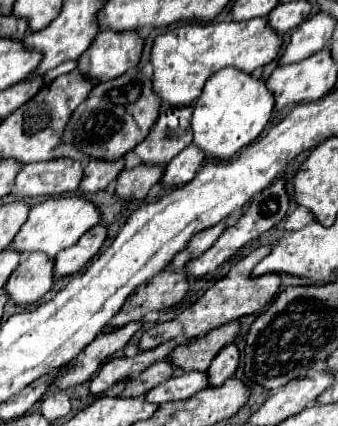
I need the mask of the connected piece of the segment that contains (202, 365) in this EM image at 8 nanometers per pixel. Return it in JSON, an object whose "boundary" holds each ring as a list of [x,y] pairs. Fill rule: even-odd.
{"boundary":[[[239,322],[223,324],[223,326],[207,332],[207,336],[199,336],[195,340],[191,340],[189,344],[187,342],[179,344],[169,354],[169,360],[181,372],[191,372],[191,370],[205,372],[209,368],[211,360],[217,356],[217,352],[223,346],[231,344],[237,332],[239,332]]]}

